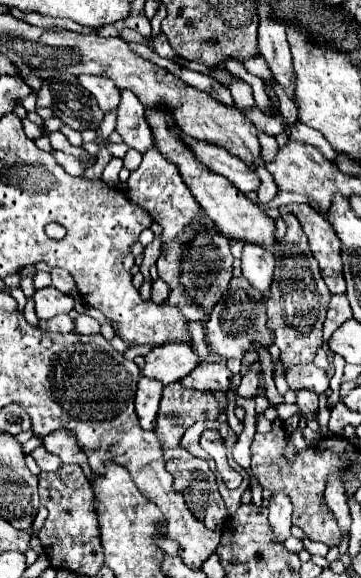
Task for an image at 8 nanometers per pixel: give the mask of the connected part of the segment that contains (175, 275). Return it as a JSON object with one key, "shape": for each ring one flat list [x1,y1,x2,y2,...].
{"shape":[[153,148,149,150,149,154,143,154,143,162,137,170,131,172,127,186,129,186,129,190,125,194,129,198,133,198,133,202,139,202,139,206,143,206,151,214,151,218,157,224,161,224,161,228,163,228,163,236,161,236,163,254,157,260,157,274,170,287,165,304,177,306,189,320,205,322,205,318,207,318,205,310,187,296,184,287,179,284,179,276,181,276,181,260,183,260,185,250,191,246,191,242,201,232,209,232,213,228,213,224,209,222,209,218,205,214,199,212,201,206,197,206,197,200,193,198,193,194,189,194,189,188,185,186,185,182,181,182,177,168,171,162,165,162,165,158,161,158,161,154,157,154,157,150,153,150]]}

